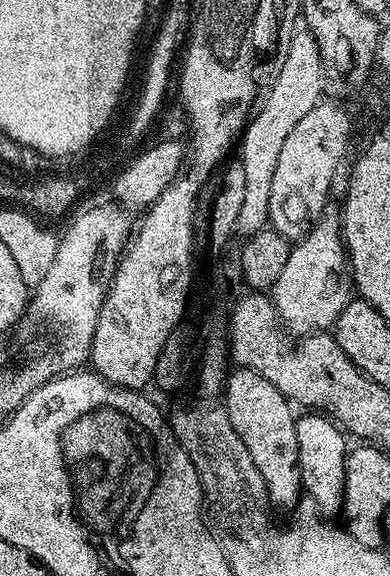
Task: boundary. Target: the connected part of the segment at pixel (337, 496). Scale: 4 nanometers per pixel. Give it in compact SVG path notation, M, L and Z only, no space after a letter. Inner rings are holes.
M304 413L296 420L298 433L298 469L300 486L312 498L312 503L321 511L321 516L339 516L344 506L344 478L349 444L344 444L345 432L327 414Z

